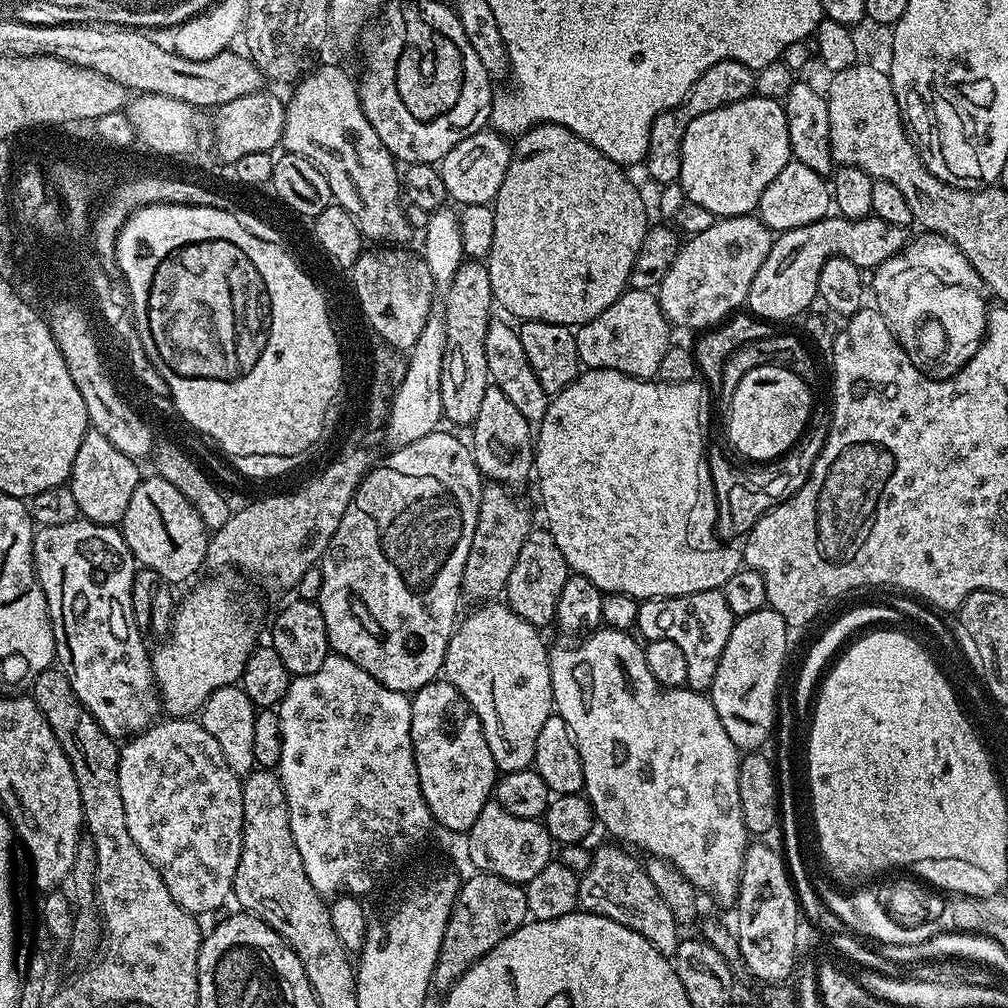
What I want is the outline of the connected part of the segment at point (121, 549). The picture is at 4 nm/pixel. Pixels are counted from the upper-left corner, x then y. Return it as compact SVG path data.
M78 518L74 522L66 522L62 526L40 528L32 538L32 564L36 568L38 582L46 594L46 606L48 607L48 613L52 619L52 629L54 630L58 667L61 672L66 674L70 686L74 686L74 694L78 694L82 706L86 706L86 710L90 710L90 714L98 722L98 726L102 726L102 730L106 730L106 734L112 737L113 740L120 742L125 738L131 738L143 732L145 728L149 727L157 719L158 689L156 687L156 679L152 676L150 652L147 647L144 649L146 640L140 631L140 627L136 624L134 610L132 609L132 582L138 565L132 556L132 551L126 546L123 531L111 524L95 524L83 518Z

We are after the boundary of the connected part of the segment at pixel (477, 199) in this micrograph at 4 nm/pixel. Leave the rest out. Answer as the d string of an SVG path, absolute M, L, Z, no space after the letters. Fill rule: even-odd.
M481 130L468 136L450 154L440 159L438 165L442 174L442 182L446 185L449 201L457 205L492 204L498 190L502 186L502 178L506 178L506 170L510 166L513 145L501 133L495 130Z

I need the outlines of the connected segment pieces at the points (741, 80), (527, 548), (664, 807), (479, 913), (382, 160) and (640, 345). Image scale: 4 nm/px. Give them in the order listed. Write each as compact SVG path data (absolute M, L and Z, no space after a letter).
M723 60L714 62L710 70L702 74L690 86L687 98L678 106L670 110L660 112L658 118L650 126L650 142L648 143L648 155L644 157L643 167L648 167L648 172L657 180L657 185L674 184L679 181L682 170L682 138L686 138L686 126L694 122L694 118L702 118L710 110L718 110L727 104L733 104L739 100L753 95L756 90L756 72L750 66L746 66L737 60Z
M533 527L518 554L518 562L514 562L514 570L510 570L508 585L502 593L503 599L508 608L518 614L518 618L526 618L526 622L541 630L547 629L547 624L551 625L556 619L558 594L562 594L562 586L566 586L569 575L566 558L562 558L562 550L558 550L547 527Z
M601 626L589 631L584 644L572 644L569 648L553 647L548 654L550 662L550 678L552 679L552 703L555 715L561 716L566 726L572 731L572 741L582 762L584 771L584 791L597 821L604 823L613 841L621 845L633 844L641 848L649 857L664 859L666 863L676 867L701 893L709 892L716 900L731 905L739 894L740 875L742 874L744 852L750 843L750 833L742 818L742 802L738 798L738 770L740 769L741 753L730 742L730 734L726 734L726 726L722 726L722 718L718 718L718 710L714 710L711 699L705 693L694 692L691 688L662 688L660 683L650 674L646 666L646 658L641 641L628 636L627 631L618 628Z
M477 871L472 875L476 876L470 877L465 884L463 881L459 885L456 901L450 914L450 922L446 922L446 934L442 934L442 950L438 950L438 962L434 966L432 975L432 983L437 989L439 987L441 990L451 988L452 983L463 972L470 970L470 966L474 966L474 962L478 962L487 952L494 950L494 946L498 946L498 942L502 942L502 938L514 934L514 930L521 928L529 919L526 894L521 885L510 882L506 878L498 878L489 872Z
M317 63L307 74L300 77L298 83L291 89L292 97L287 97L282 125L282 148L284 152L293 152L302 158L310 158L318 170L326 178L332 191L332 199L342 205L354 218L360 228L361 236L384 246L404 246L412 236L412 224L404 213L400 190L400 172L398 164L382 146L382 138L374 134L374 126L366 118L362 110L362 102L355 79L348 77L344 68L336 64Z
M629 287L602 314L575 329L576 349L585 369L618 370L639 380L659 377L662 357L673 343L673 329L664 317L657 293L647 288Z

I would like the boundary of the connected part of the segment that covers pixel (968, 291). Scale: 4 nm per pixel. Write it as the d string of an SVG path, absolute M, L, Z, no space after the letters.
M920 234L917 238L909 239L908 245L904 247L903 252L897 254L897 256L891 256L886 258L886 262L882 262L871 273L870 276L870 296L874 301L874 307L876 311L882 314L882 318L890 326L892 333L896 335L896 340L899 344L904 345L906 354L914 362L914 366L925 376L935 376L937 378L943 378L945 376L952 376L958 369L966 362L970 362L970 358L974 358L974 354L980 349L980 343L984 341L984 333L988 330L988 310L990 307L989 301L984 301L986 297L985 289L980 283L980 275L974 270L974 266L970 266L970 262L964 255L958 250L958 246L954 246L954 242L947 240L945 236L937 236L935 234Z

